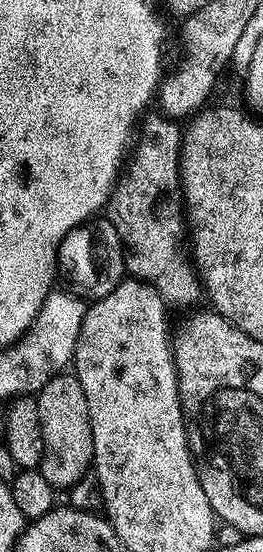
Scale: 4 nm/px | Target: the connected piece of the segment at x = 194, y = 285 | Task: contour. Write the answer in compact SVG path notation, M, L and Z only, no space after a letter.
M162 113L157 114L147 114L141 120L140 134L136 139L138 152L134 156L133 154L129 156L124 167L124 174L114 184L114 189L110 193L108 215L113 220L122 241L125 270L133 278L153 285L162 294L167 304L194 303L198 299L198 291L200 295L200 280L184 250L184 204L182 202L182 180L178 174L178 160L182 157L183 128L177 127L174 124L177 122L173 118Z

